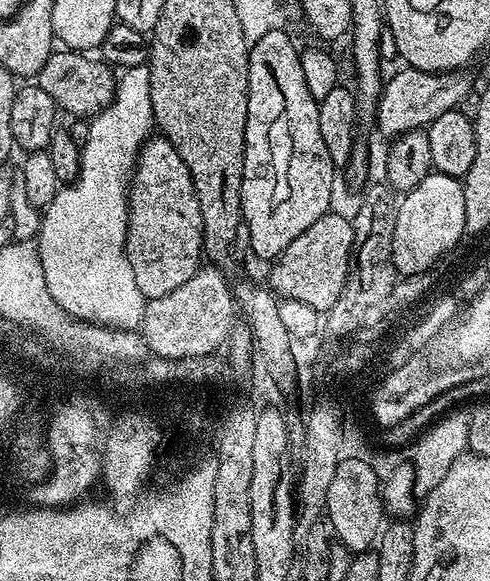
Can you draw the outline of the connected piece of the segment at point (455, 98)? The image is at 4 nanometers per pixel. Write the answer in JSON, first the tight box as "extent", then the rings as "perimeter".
{"extent":[376,67,470,139],"perimeter":[[[402,67],[391,81],[389,78],[383,84],[382,94],[378,96],[376,122],[379,131],[386,139],[393,139],[413,129],[426,129],[436,119],[440,119],[440,115],[450,109],[458,109],[461,101],[470,93],[470,81],[466,75],[462,71],[429,73]]]}

